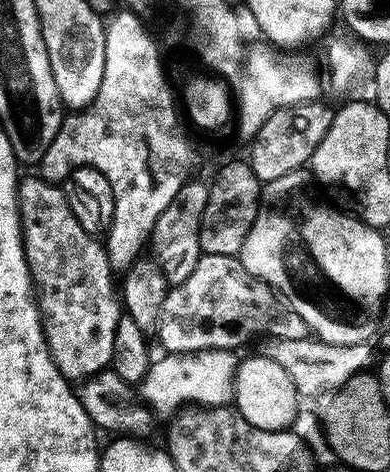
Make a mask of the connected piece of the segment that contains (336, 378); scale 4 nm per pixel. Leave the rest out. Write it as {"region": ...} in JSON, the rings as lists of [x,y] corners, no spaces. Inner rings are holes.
{"region":[[[311,336],[302,339],[282,339],[268,337],[259,342],[259,352],[266,359],[274,359],[278,367],[286,367],[290,379],[294,379],[294,387],[305,398],[315,398],[323,394],[329,387],[344,385],[356,373],[363,373],[372,361],[372,345],[331,345]],[[328,385],[328,386],[327,386]],[[316,393],[316,394],[315,394]]]}

